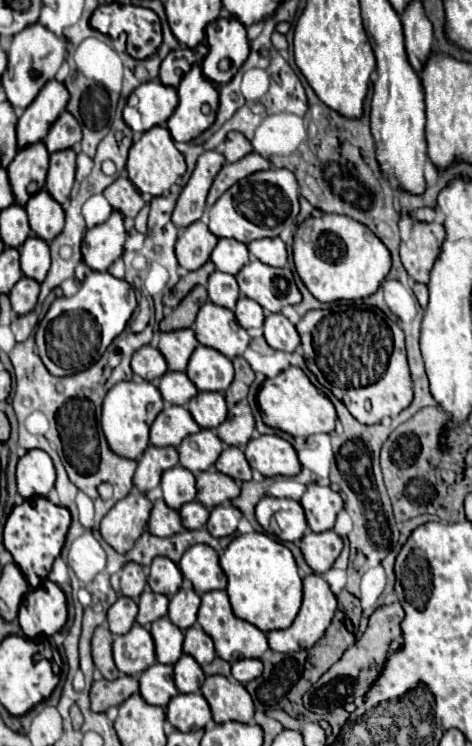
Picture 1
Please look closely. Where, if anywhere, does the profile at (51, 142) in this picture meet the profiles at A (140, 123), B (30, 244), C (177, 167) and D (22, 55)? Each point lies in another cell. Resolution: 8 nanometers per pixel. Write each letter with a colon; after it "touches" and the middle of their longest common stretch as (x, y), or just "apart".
A: apart
B: apart
C: apart
D: apart

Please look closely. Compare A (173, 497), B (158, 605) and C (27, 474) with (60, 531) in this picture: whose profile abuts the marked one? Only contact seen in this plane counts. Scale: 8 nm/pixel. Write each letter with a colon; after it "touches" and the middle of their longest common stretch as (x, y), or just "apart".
A: apart
B: apart
C: touches (35, 496)

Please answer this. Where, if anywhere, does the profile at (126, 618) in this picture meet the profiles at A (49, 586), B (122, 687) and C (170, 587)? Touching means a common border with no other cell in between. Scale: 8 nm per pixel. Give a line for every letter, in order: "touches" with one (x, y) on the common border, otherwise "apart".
A: apart
B: apart
C: apart

